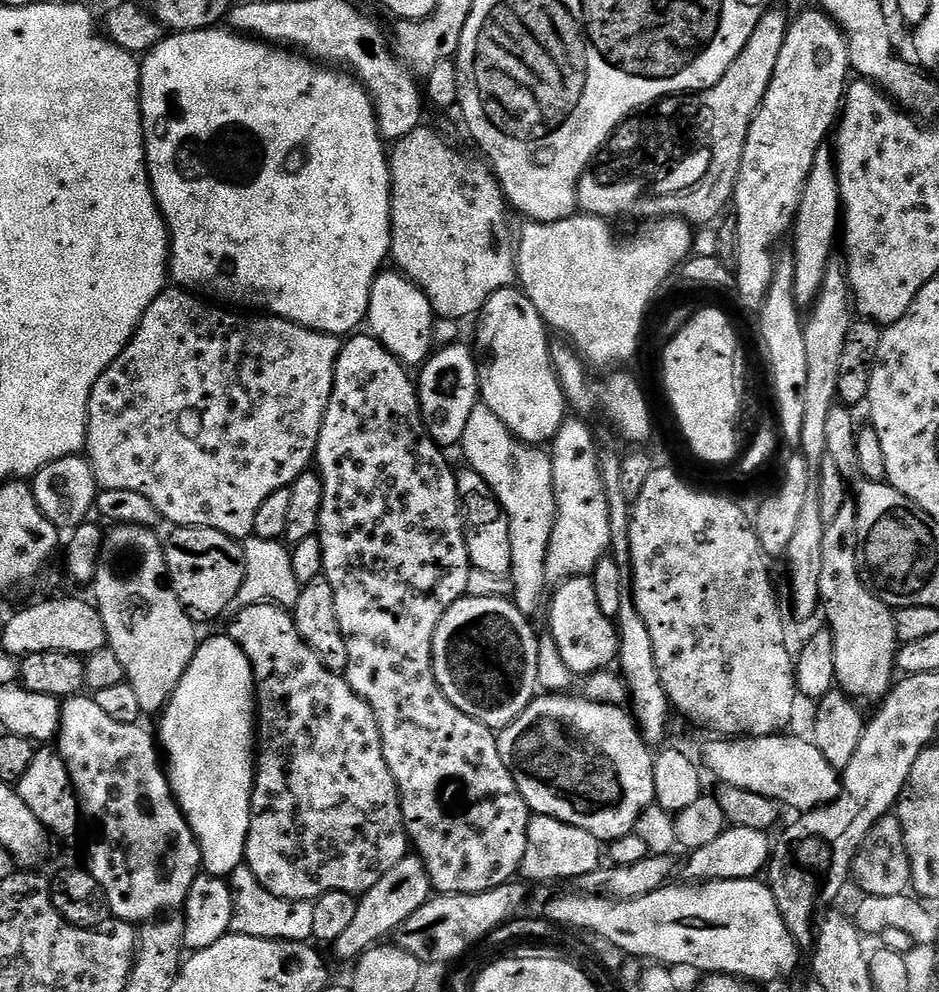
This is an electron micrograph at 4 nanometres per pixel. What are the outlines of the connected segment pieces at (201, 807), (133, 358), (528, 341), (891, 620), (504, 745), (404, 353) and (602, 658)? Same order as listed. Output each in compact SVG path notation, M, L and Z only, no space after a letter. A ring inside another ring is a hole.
M212 636L205 644L203 641L197 647L186 674L182 674L182 682L178 682L159 720L158 744L162 749L163 763L166 765L168 784L198 842L203 871L210 876L227 878L233 870L244 864L254 783L252 667L244 651L232 641L231 636Z
M179 286L165 287L163 292L148 304L140 324L134 329L132 341L124 346L122 354L114 358L109 368L103 369L94 382L94 390L88 403L88 429L84 452L88 465L94 470L97 489L134 490L150 500L158 510L161 521L172 523L176 528L209 528L226 534L232 540L243 542L252 536L254 514L262 502L274 494L274 490L289 487L304 472L309 471L316 455L316 439L322 428L322 418L330 402L334 386L334 366L340 353L341 337L325 332L315 332L271 314L235 316L235 311L225 310L205 302L199 295Z
M513 286L498 290L484 303L484 311L479 313L480 325L476 328L474 355L480 365L480 400L506 426L512 435L525 446L544 446L556 437L562 422L566 419L566 401L564 388L556 376L556 367L552 364L549 329L544 319L534 310L534 302L524 295L519 287Z
M855 499L844 501L842 510L828 524L822 534L822 582L820 583L822 616L828 619L827 627L834 638L834 670L839 691L857 702L864 700L883 701L894 683L896 667L896 618L893 609L875 596L862 582L858 570L858 510Z
M572 694L537 695L536 699L530 702L530 706L526 706L526 710L522 710L522 714L518 714L518 718L514 718L514 722L510 722L510 726L499 729L496 737L498 754L502 754L502 762L506 762L522 798L528 803L529 809L535 815L558 818L558 822L578 826L578 830L586 830L586 834L594 834L594 838L598 838L601 842L611 842L623 836L631 836L635 833L636 823L642 810L649 808L656 799L654 794L654 766L652 765L653 749L645 744L644 739L640 737L640 729L636 727L635 720L621 705L599 704L593 700L586 700L578 694L576 696L570 695Z
M381 271L372 283L366 328L379 344L405 366L423 365L434 348L432 325L434 313L424 291L399 271Z
M571 576L568 580L559 581L555 588L552 601L546 604L546 632L552 637L558 654L562 654L562 662L570 666L572 675L576 678L611 669L620 654L620 636L616 632L613 617L602 614L591 579L588 576Z

